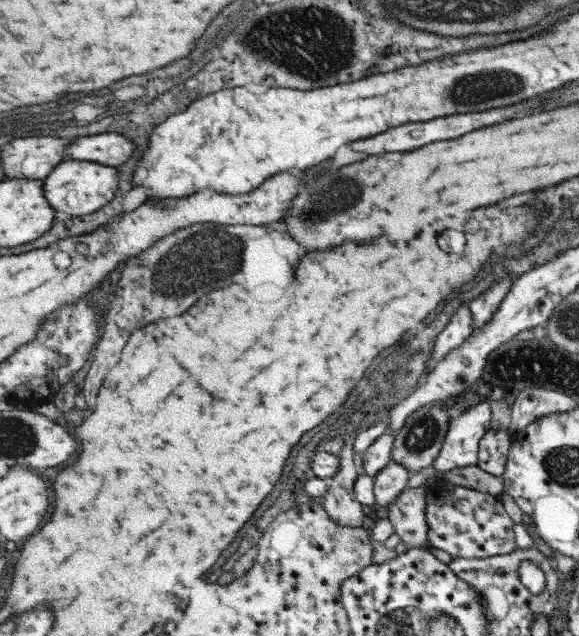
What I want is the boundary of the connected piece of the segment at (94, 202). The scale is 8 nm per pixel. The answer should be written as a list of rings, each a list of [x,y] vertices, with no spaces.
[[[64,160],[44,179],[44,192],[51,207],[57,212],[79,217],[94,214],[105,207],[115,197],[119,189],[119,171],[111,166],[96,161]]]

